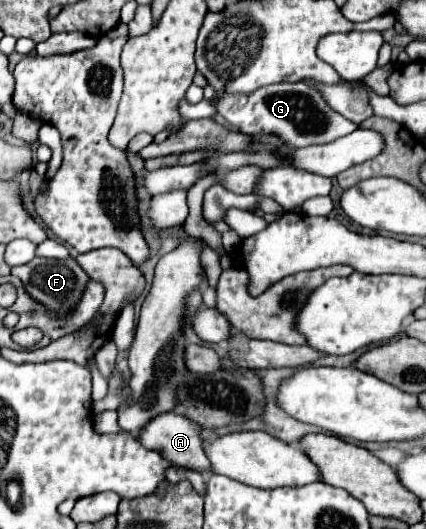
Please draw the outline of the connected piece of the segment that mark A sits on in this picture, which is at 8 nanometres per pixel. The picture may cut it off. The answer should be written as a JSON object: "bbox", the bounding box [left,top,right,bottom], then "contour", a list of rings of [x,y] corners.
{"bbox":[140,414,212,474],"contour":[[[162,414],[158,418],[154,418],[154,422],[150,422],[150,426],[146,426],[146,430],[142,430],[142,438],[140,444],[146,446],[148,450],[156,450],[162,454],[162,458],[166,458],[170,464],[186,468],[186,470],[196,470],[196,472],[206,472],[212,474],[210,468],[210,460],[204,452],[204,438],[202,438],[202,426],[186,416],[180,414]]]}

